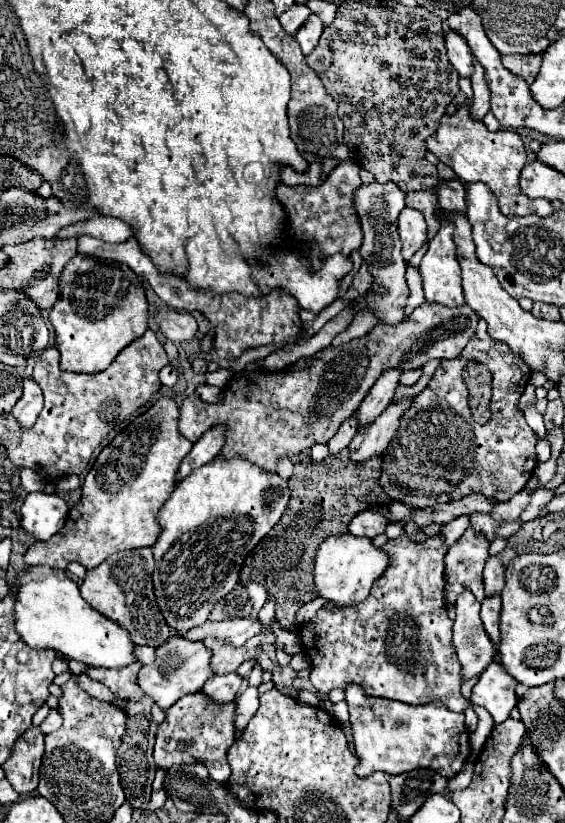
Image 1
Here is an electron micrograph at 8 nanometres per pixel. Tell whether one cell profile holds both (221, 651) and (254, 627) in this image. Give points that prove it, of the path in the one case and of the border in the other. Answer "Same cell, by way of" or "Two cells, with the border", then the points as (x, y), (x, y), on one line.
Two cells, with the border (203, 641), (207, 637), (216, 637), (218, 640), (228, 641), (228, 644), (232, 644), (232, 646), (235, 647), (242, 647), (244, 645)

